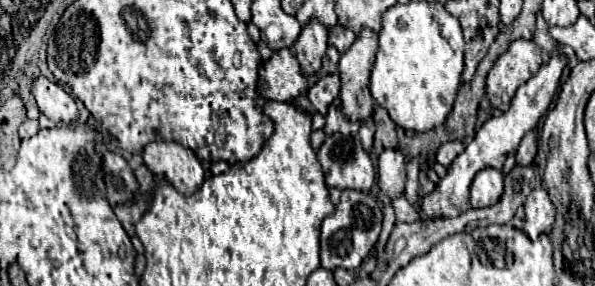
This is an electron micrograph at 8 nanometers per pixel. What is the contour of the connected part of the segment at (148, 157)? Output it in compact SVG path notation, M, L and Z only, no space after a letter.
M150 143L144 149L144 163L182 195L192 195L204 183L204 169L194 151L178 143Z

